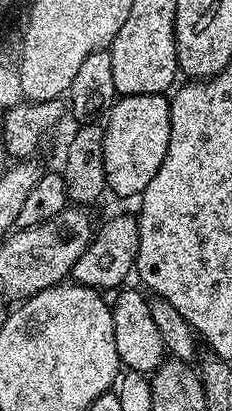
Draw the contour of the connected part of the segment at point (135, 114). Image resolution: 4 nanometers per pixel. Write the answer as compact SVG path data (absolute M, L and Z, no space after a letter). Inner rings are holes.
M122 95L114 102L113 107L107 113L107 120L104 124L105 140L103 141L103 169L105 170L105 181L110 192L114 191L117 195L140 196L141 192L151 185L151 177L159 173L159 165L163 165L163 157L167 157L167 145L171 141L171 109L169 108L169 99L165 95Z

